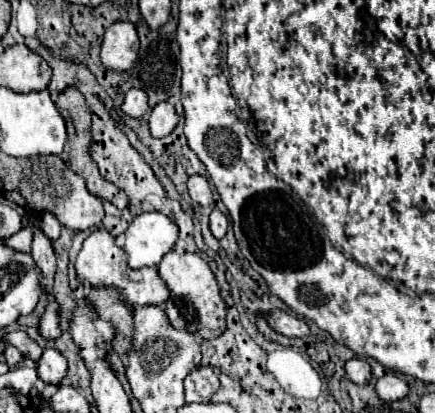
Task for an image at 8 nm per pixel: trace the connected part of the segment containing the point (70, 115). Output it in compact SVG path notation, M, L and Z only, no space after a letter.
M69 86L67 90L63 90L63 92L57 94L55 104L59 106L59 112L63 114L63 118L65 118L65 122L67 122L67 128L69 128L67 144L65 144L65 150L63 150L63 154L61 154L61 158L65 160L65 164L67 164L73 172L77 172L79 176L85 178L87 190L91 190L91 194L99 196L101 200L109 200L109 202L115 204L119 210L129 208L129 198L127 198L127 194L125 194L121 188L117 188L113 182L105 180L105 178L101 176L97 164L95 164L93 158L91 158L91 142L93 142L93 138L91 138L91 110L89 110L89 106L87 106L83 94L81 94L75 86Z

